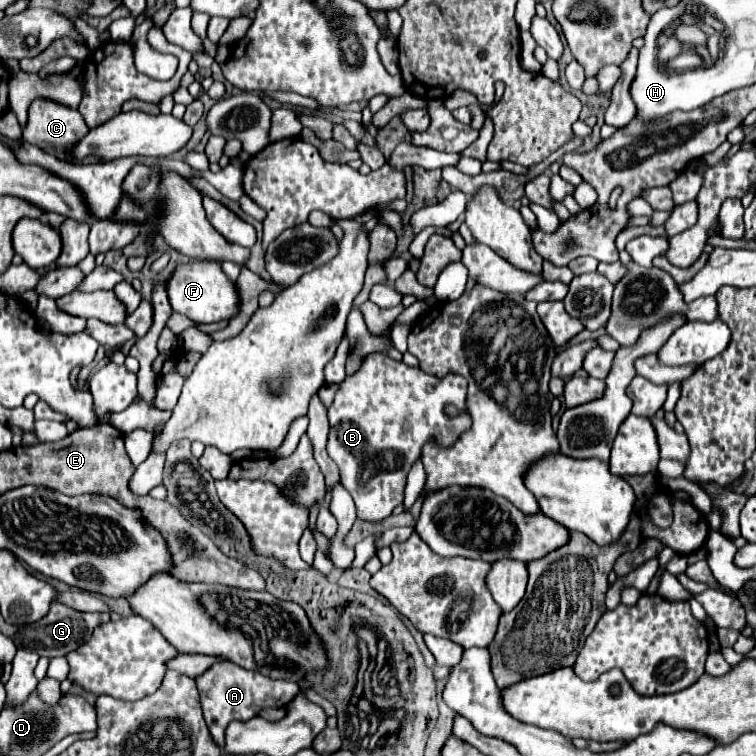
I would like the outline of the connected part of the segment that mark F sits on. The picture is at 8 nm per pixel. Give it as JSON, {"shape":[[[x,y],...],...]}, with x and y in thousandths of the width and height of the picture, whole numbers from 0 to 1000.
{"shape":[[[250,344],[229,360],[229,365],[221,373],[221,386],[224,397],[231,413],[253,421],[255,426],[292,426],[292,423],[306,423],[308,418],[316,415],[319,407],[319,394],[311,373],[306,373],[298,360],[292,357],[290,347],[261,347]]]}

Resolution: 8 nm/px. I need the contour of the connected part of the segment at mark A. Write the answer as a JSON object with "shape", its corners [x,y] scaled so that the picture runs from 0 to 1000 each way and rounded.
{"shape":[[[290,876],[282,878],[266,897],[261,897],[261,910],[266,918],[266,934],[269,934],[269,947],[276,960],[276,968],[287,987],[298,987],[298,963],[308,952],[332,952],[335,947],[343,944],[343,939],[358,934],[358,937],[374,937],[380,934],[388,921],[396,915],[396,907],[382,899],[361,899],[353,897],[343,889],[324,886],[308,876]]]}

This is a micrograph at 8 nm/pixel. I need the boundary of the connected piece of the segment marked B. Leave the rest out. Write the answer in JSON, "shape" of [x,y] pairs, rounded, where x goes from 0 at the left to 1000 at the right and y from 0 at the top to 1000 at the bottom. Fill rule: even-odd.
{"shape":[[[488,468],[475,492],[467,497],[459,497],[456,505],[451,505],[448,519],[443,521],[443,529],[435,548],[435,603],[451,622],[451,640],[470,661],[472,685],[485,690],[504,690],[512,685],[522,669],[533,667],[533,651],[536,651],[536,635],[549,614],[549,608],[557,603],[557,593],[567,579],[578,579],[581,587],[597,590],[607,574],[612,574],[623,558],[615,548],[615,524],[618,524],[618,505],[615,500],[604,495],[594,495],[589,500],[573,500],[557,489],[549,489],[533,479],[525,479],[509,468]],[[602,534],[612,548],[604,553],[591,553],[586,537]]]}

